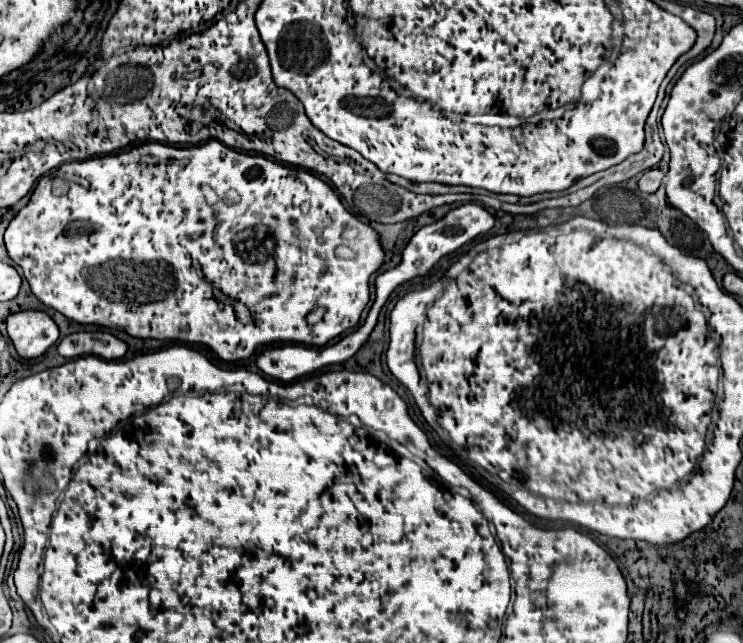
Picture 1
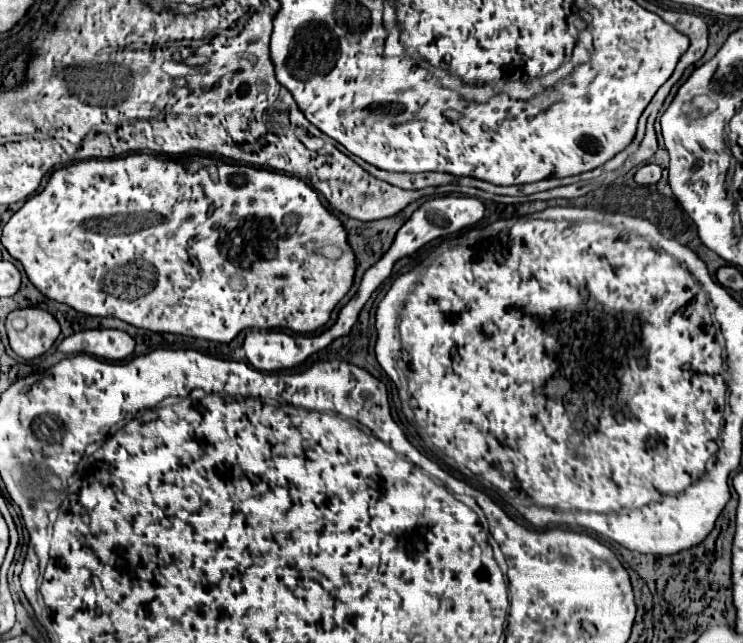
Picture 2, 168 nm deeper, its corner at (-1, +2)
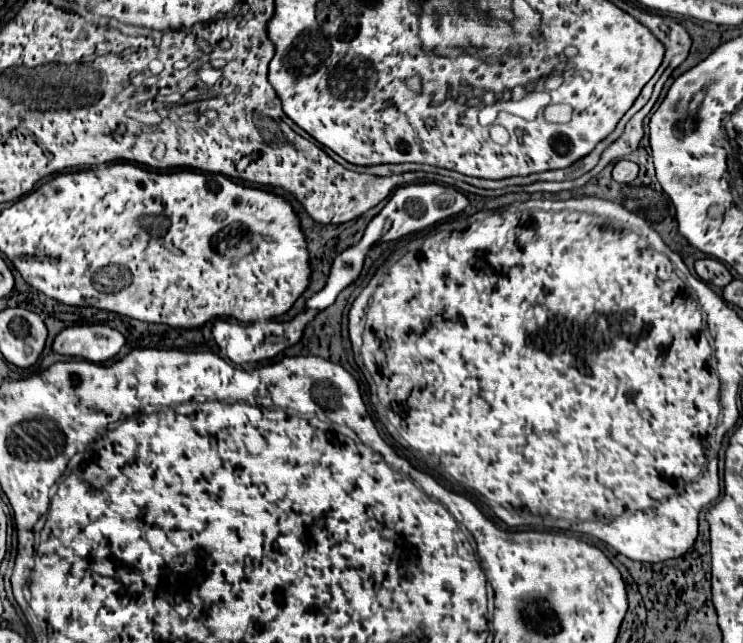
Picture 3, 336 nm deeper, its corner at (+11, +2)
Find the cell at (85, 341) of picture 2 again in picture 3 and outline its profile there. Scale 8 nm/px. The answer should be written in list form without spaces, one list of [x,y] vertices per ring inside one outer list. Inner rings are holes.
[[[104,324],[72,326],[62,330],[52,344],[52,350],[64,356],[74,356],[90,362],[106,362],[114,358],[126,344],[118,330]]]

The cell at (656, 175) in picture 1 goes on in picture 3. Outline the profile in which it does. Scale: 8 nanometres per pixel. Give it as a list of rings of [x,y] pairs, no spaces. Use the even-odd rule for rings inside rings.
[[[618,160],[616,162],[616,166],[614,166],[614,170],[612,170],[612,178],[616,180],[616,182],[632,182],[636,176],[638,176],[638,164],[634,164],[634,162],[630,162],[630,160]]]

